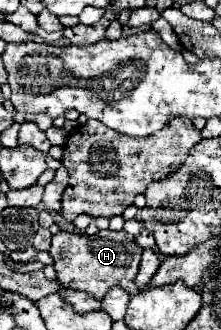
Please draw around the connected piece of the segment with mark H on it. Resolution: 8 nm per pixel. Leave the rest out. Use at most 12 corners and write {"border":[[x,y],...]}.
{"border":[[124,230],[58,232],[58,282],[104,300],[138,294],[142,248]]}

